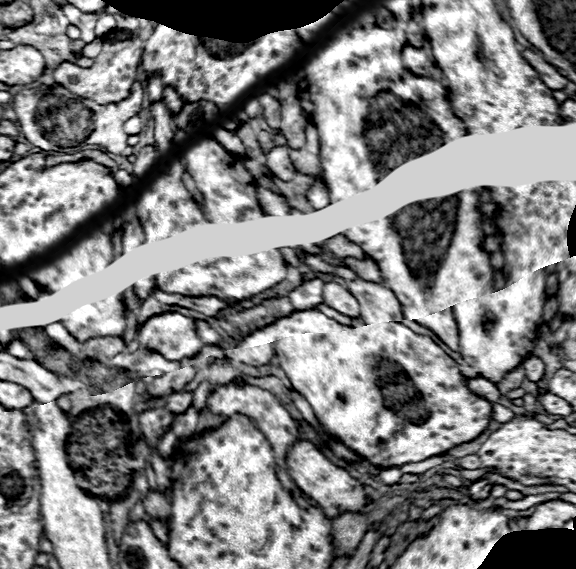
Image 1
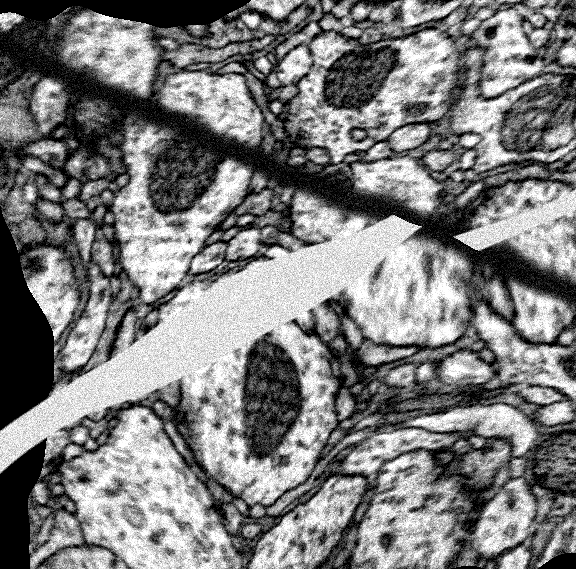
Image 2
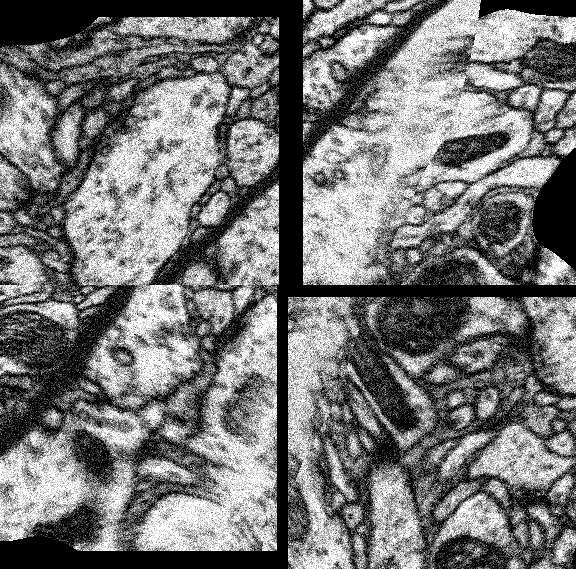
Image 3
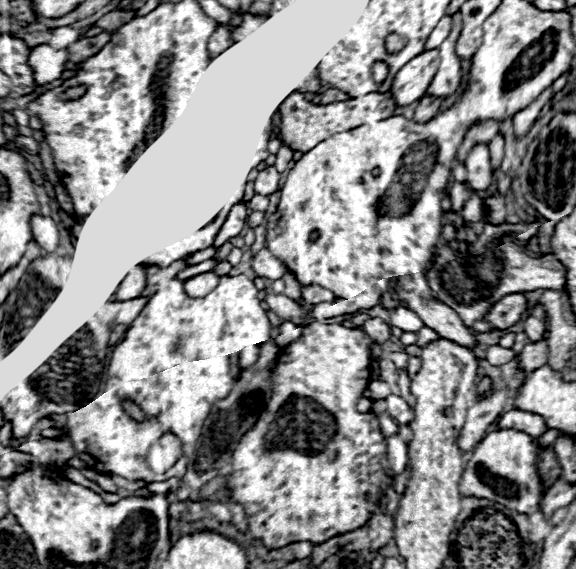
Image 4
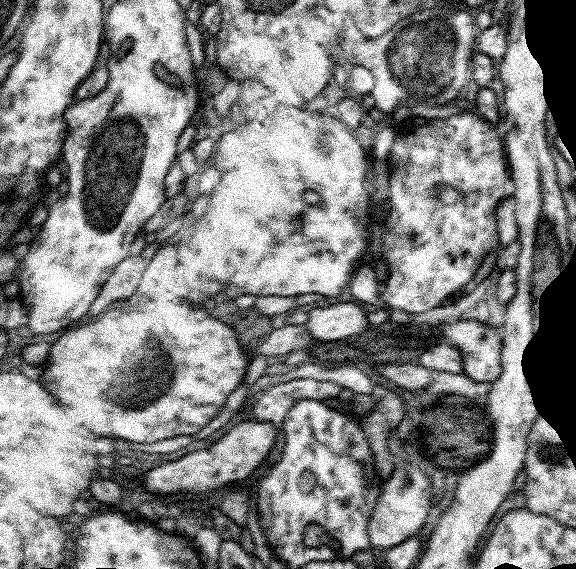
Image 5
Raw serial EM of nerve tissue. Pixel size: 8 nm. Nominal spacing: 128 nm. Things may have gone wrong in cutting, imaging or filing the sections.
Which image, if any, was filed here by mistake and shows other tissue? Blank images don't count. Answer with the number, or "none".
none

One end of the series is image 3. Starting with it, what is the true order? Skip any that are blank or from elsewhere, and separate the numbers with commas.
3, 4, 2, 5, 1

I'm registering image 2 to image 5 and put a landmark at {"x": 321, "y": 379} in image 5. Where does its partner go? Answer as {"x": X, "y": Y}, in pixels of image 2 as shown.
{"x": 433, "y": 423}

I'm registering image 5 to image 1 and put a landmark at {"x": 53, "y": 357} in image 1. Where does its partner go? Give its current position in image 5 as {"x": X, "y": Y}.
{"x": 453, "y": 328}

